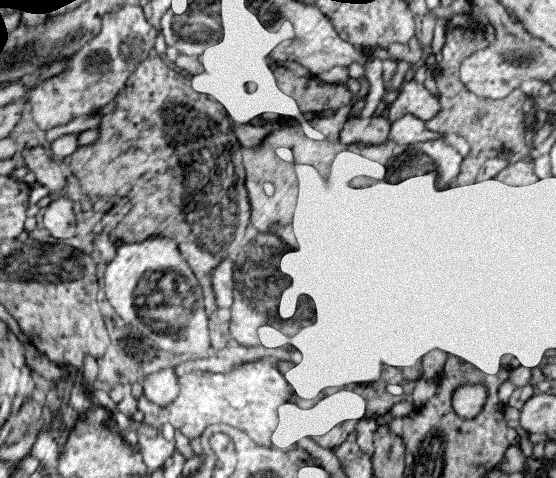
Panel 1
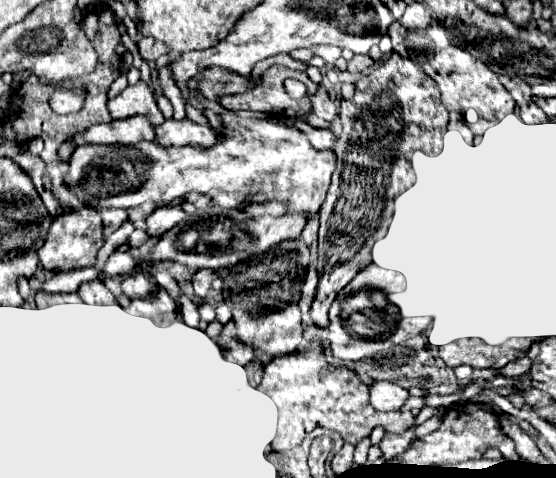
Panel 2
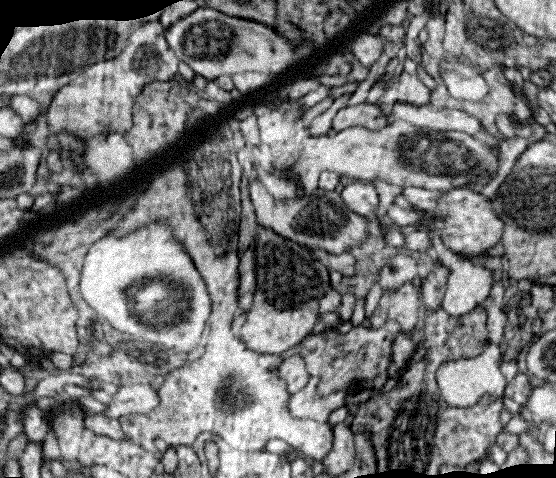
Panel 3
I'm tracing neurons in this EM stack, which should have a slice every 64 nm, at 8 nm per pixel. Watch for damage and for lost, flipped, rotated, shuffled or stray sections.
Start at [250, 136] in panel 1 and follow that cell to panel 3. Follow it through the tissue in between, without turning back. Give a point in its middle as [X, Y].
[249, 129]

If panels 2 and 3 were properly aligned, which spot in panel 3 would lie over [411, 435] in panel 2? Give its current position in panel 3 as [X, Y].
[124, 435]

